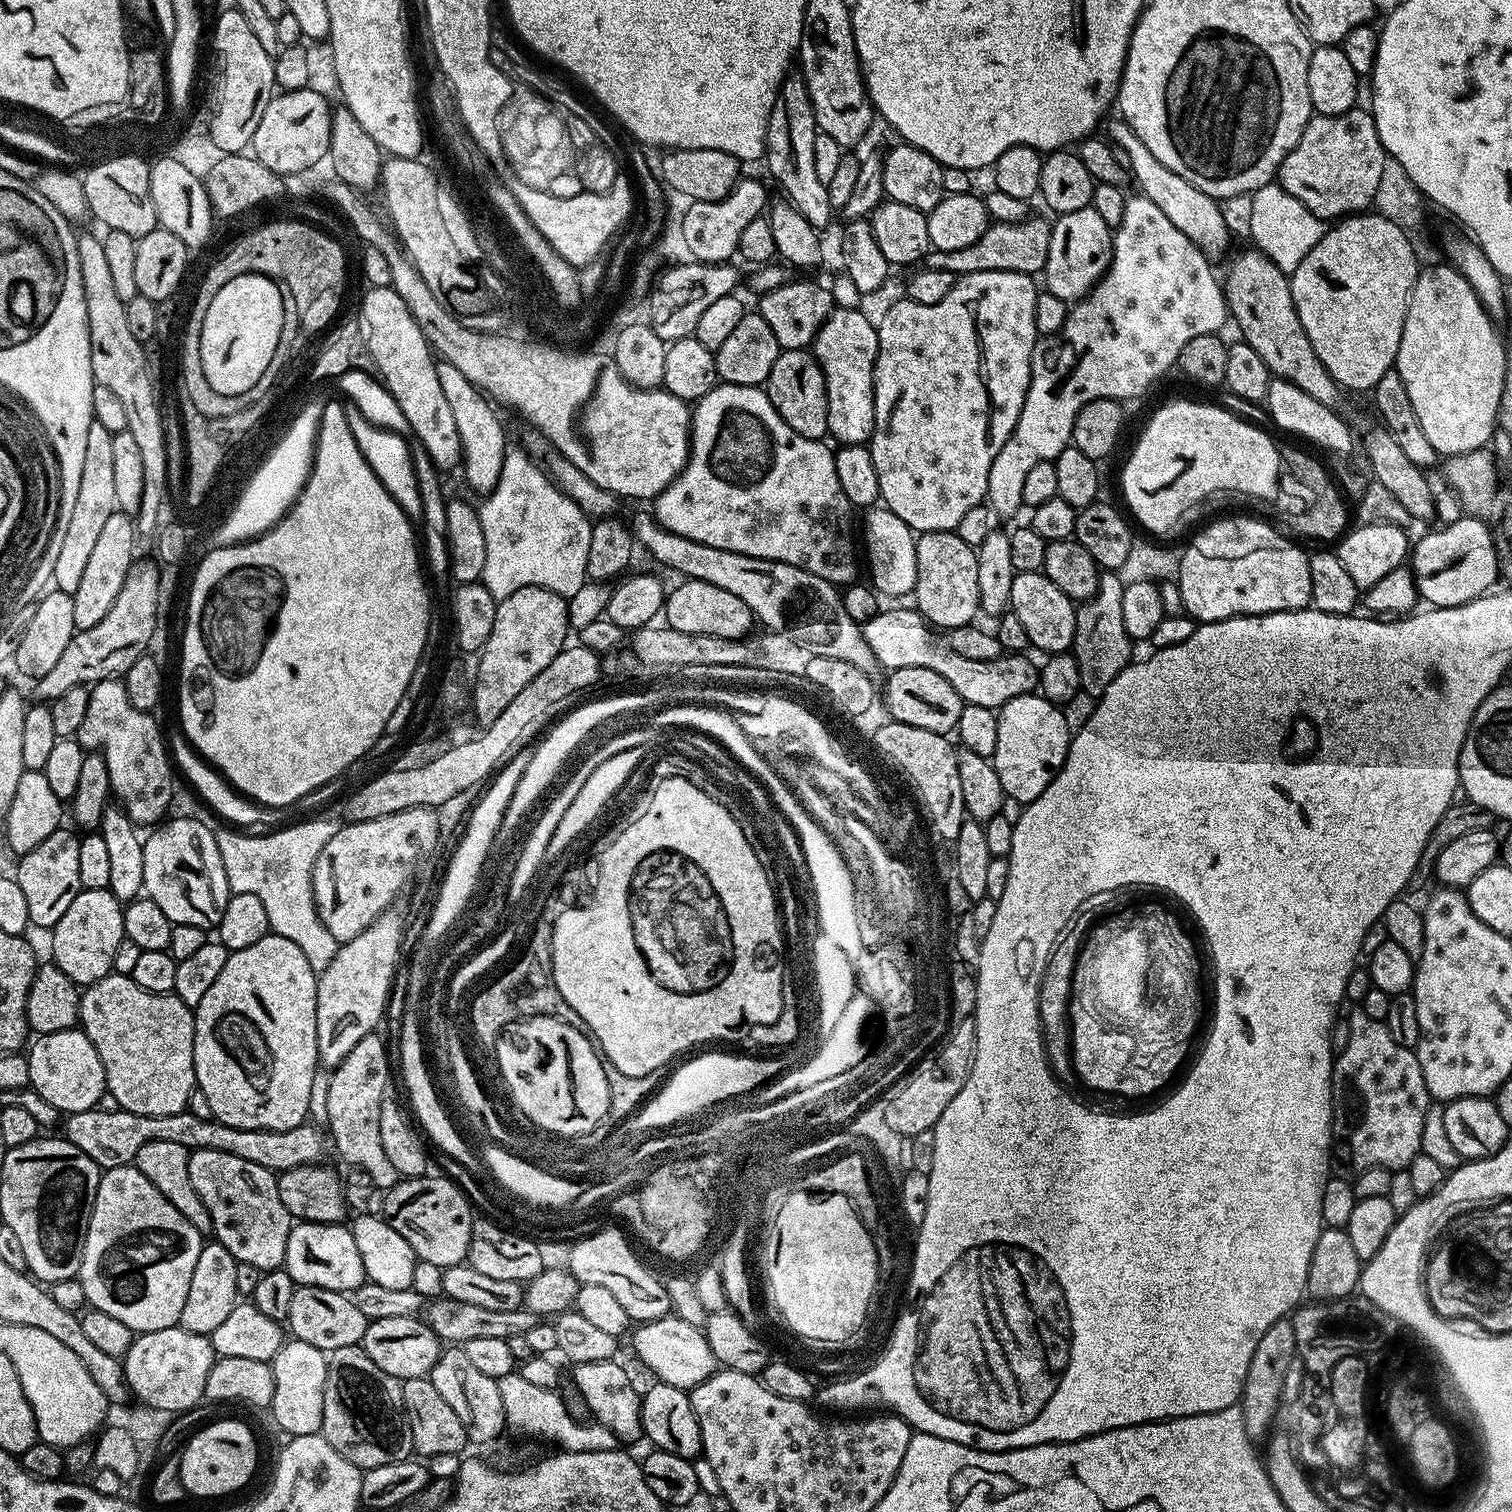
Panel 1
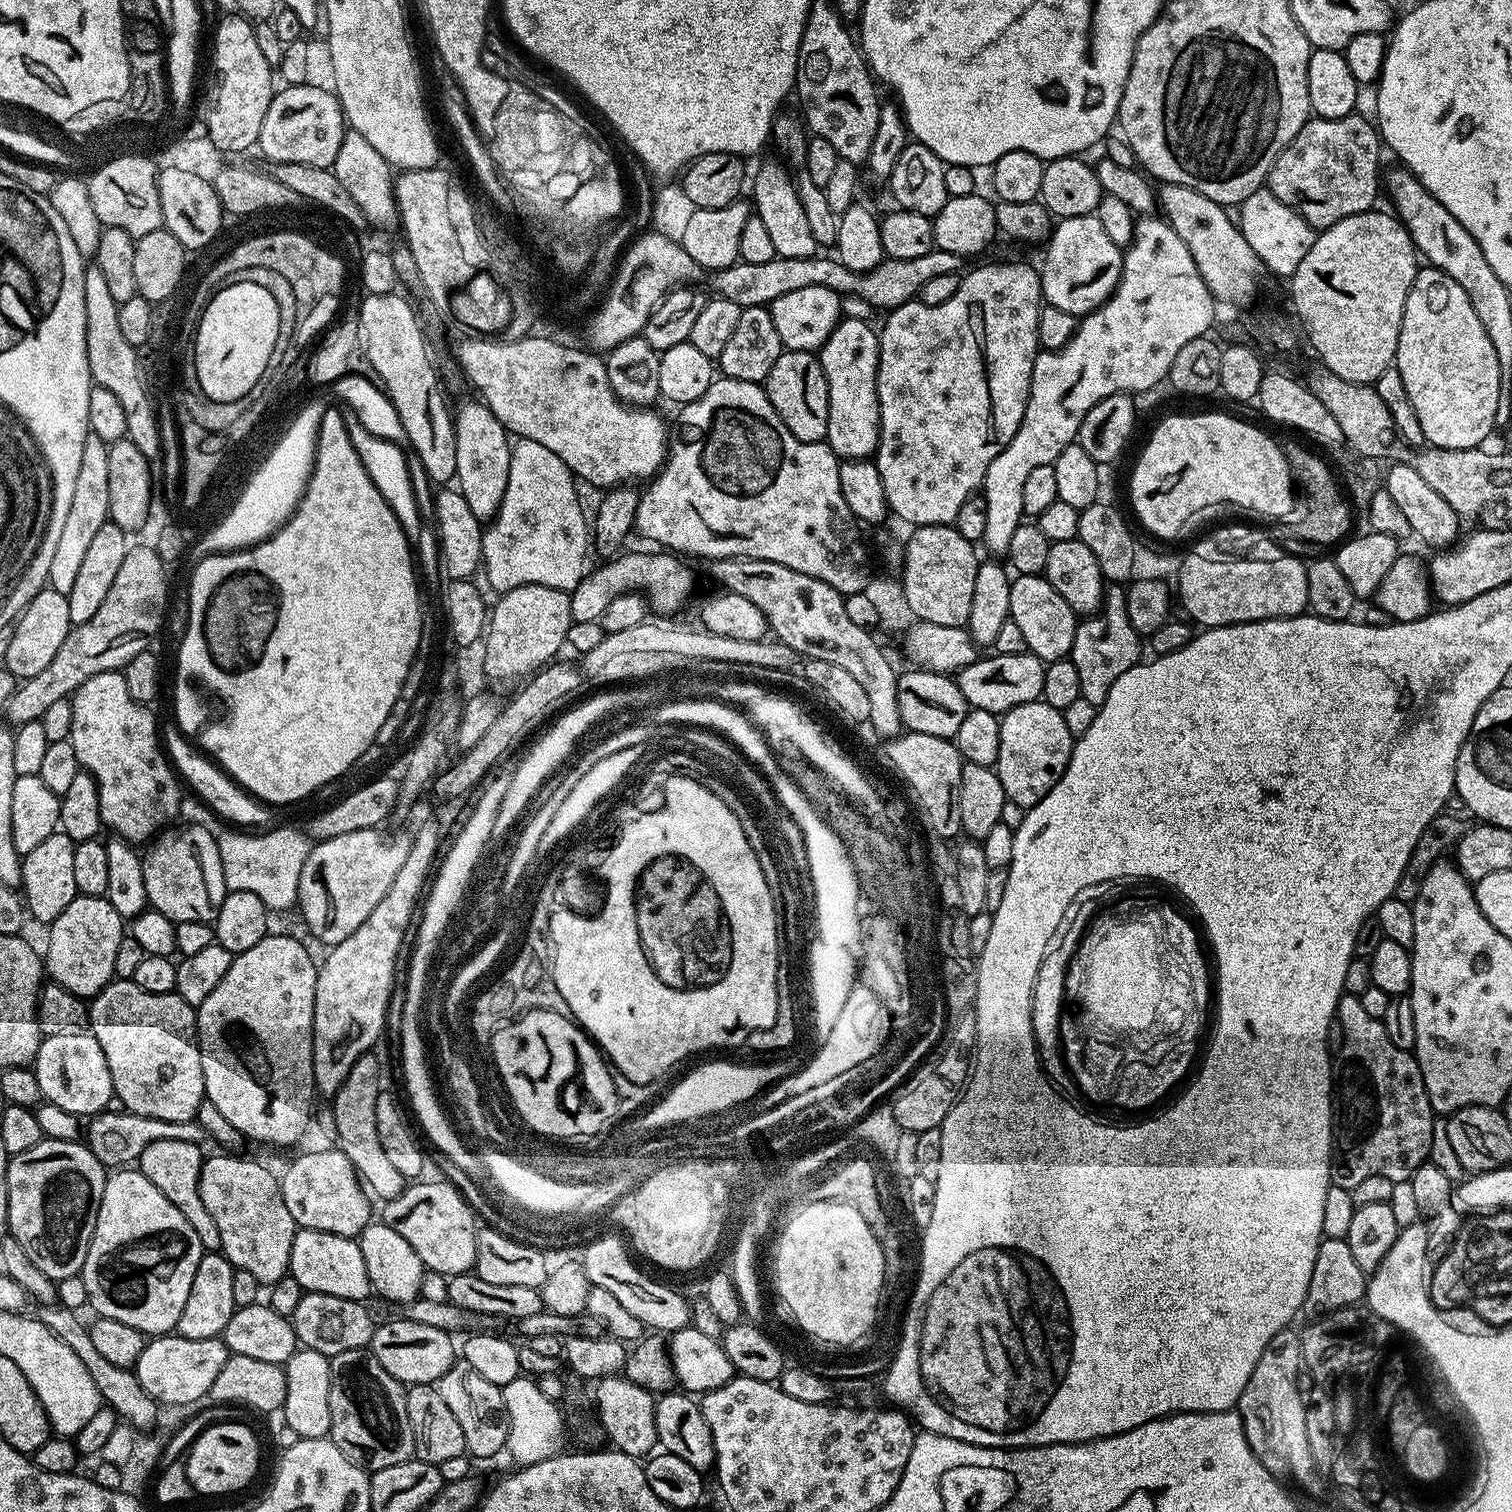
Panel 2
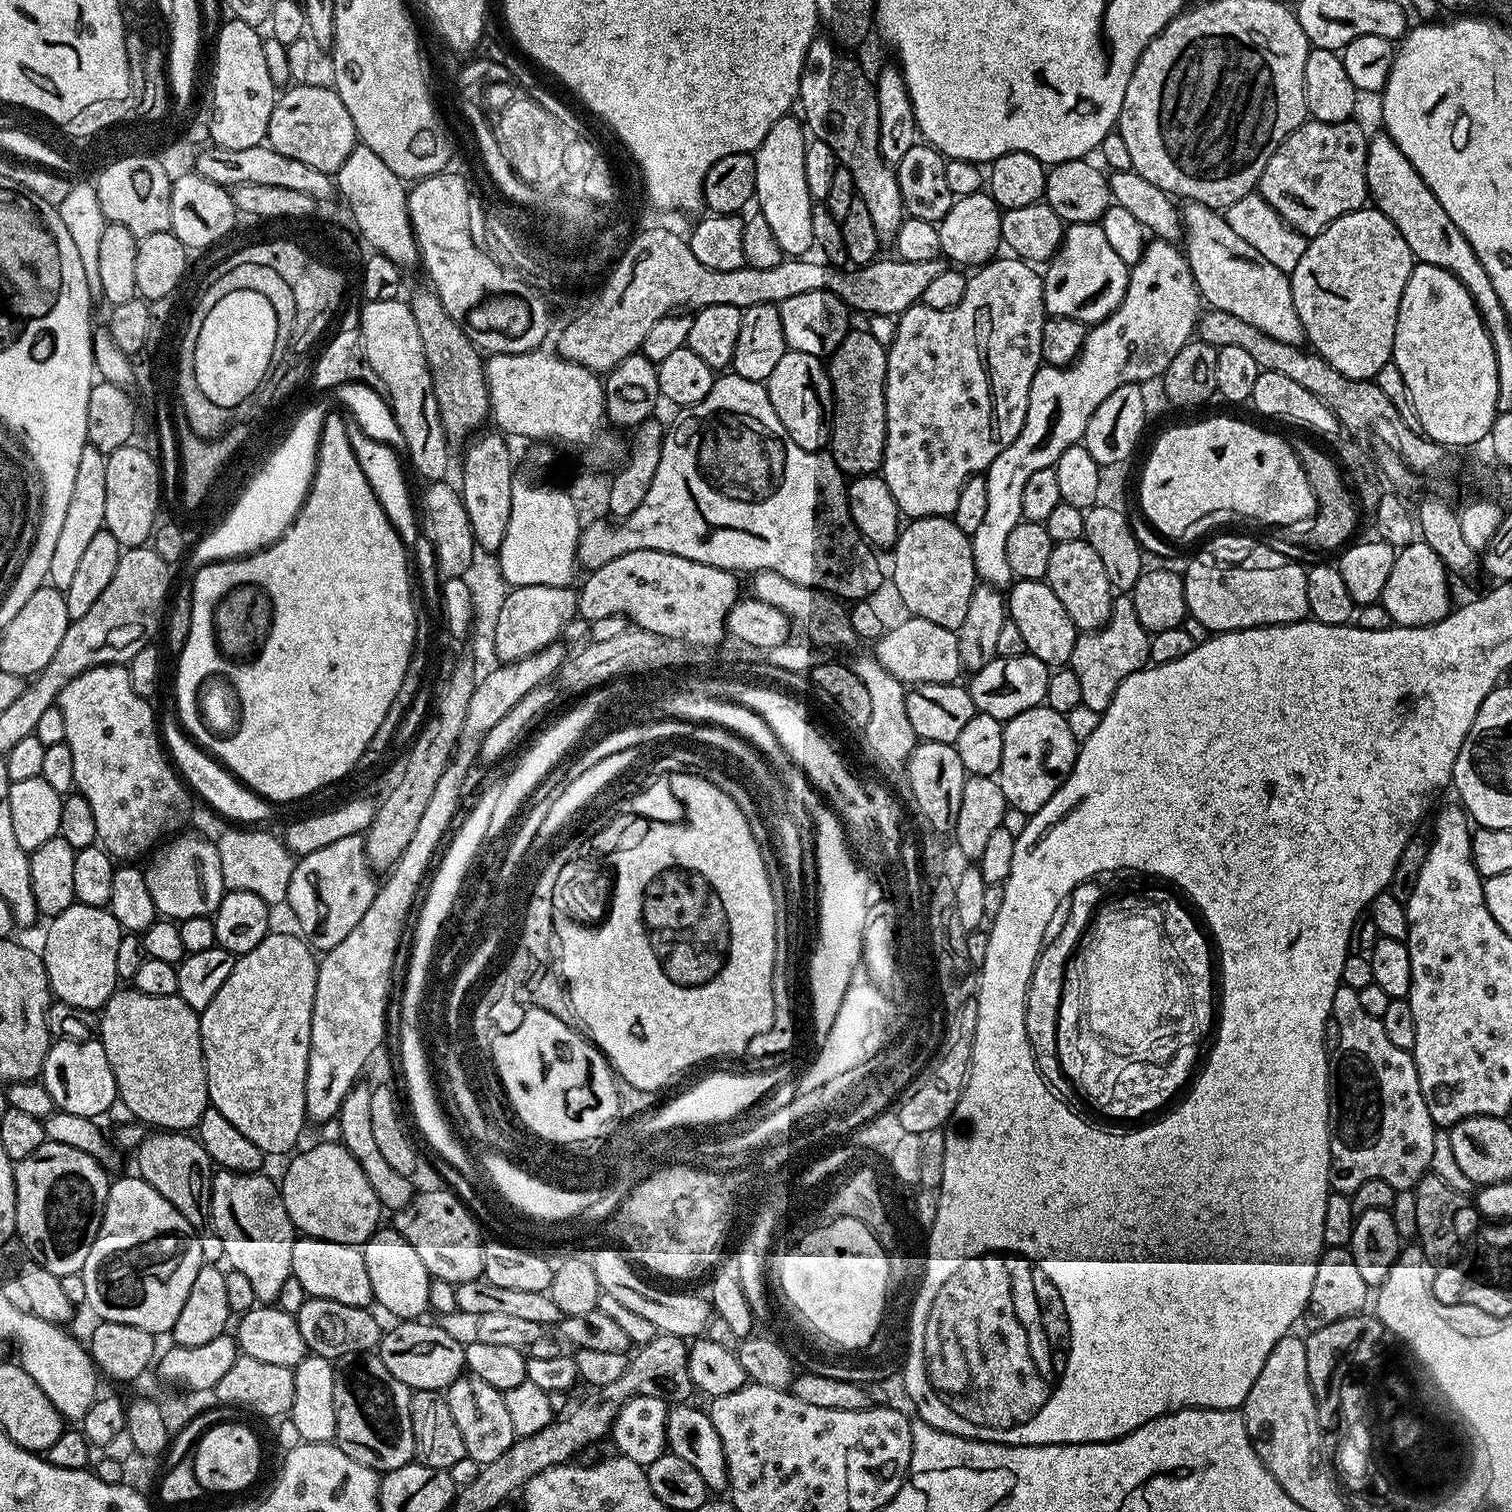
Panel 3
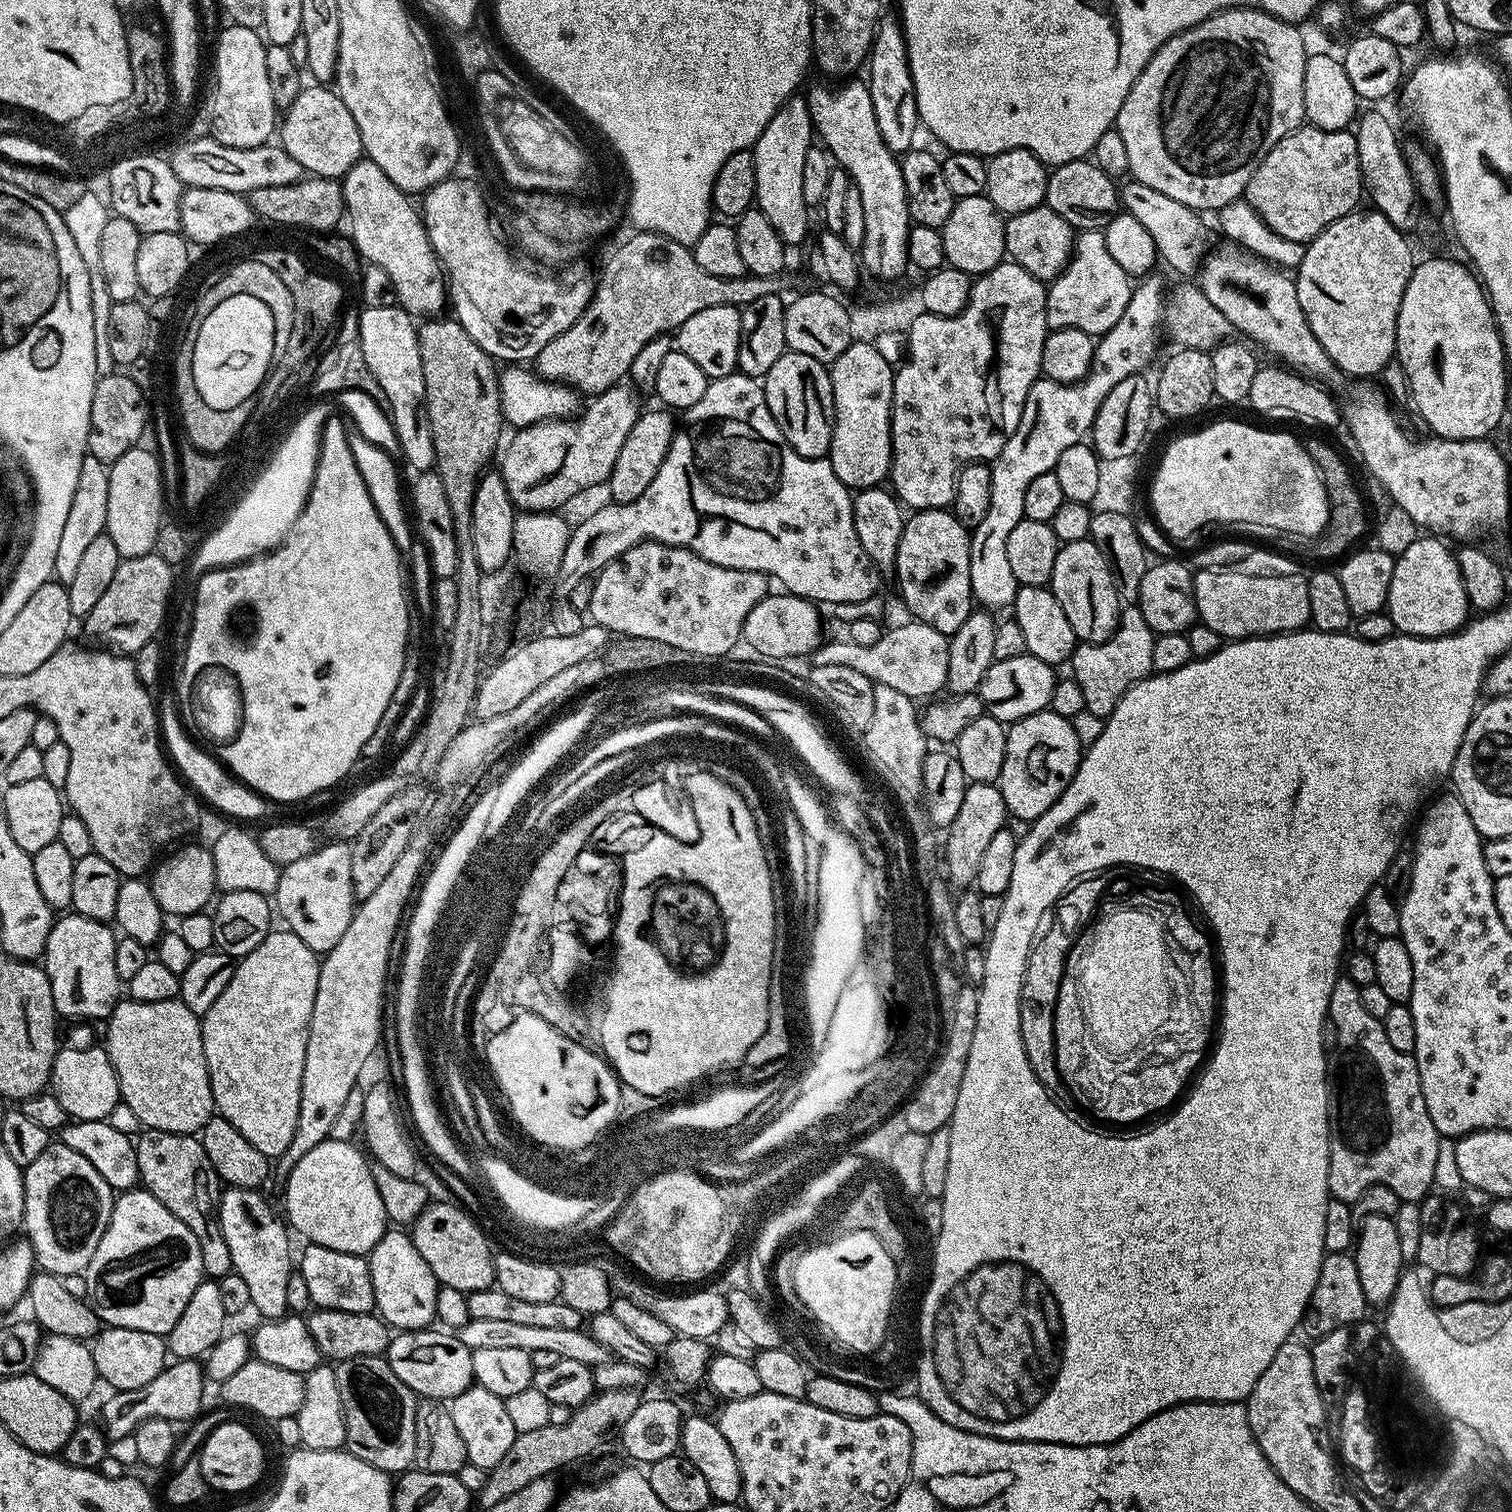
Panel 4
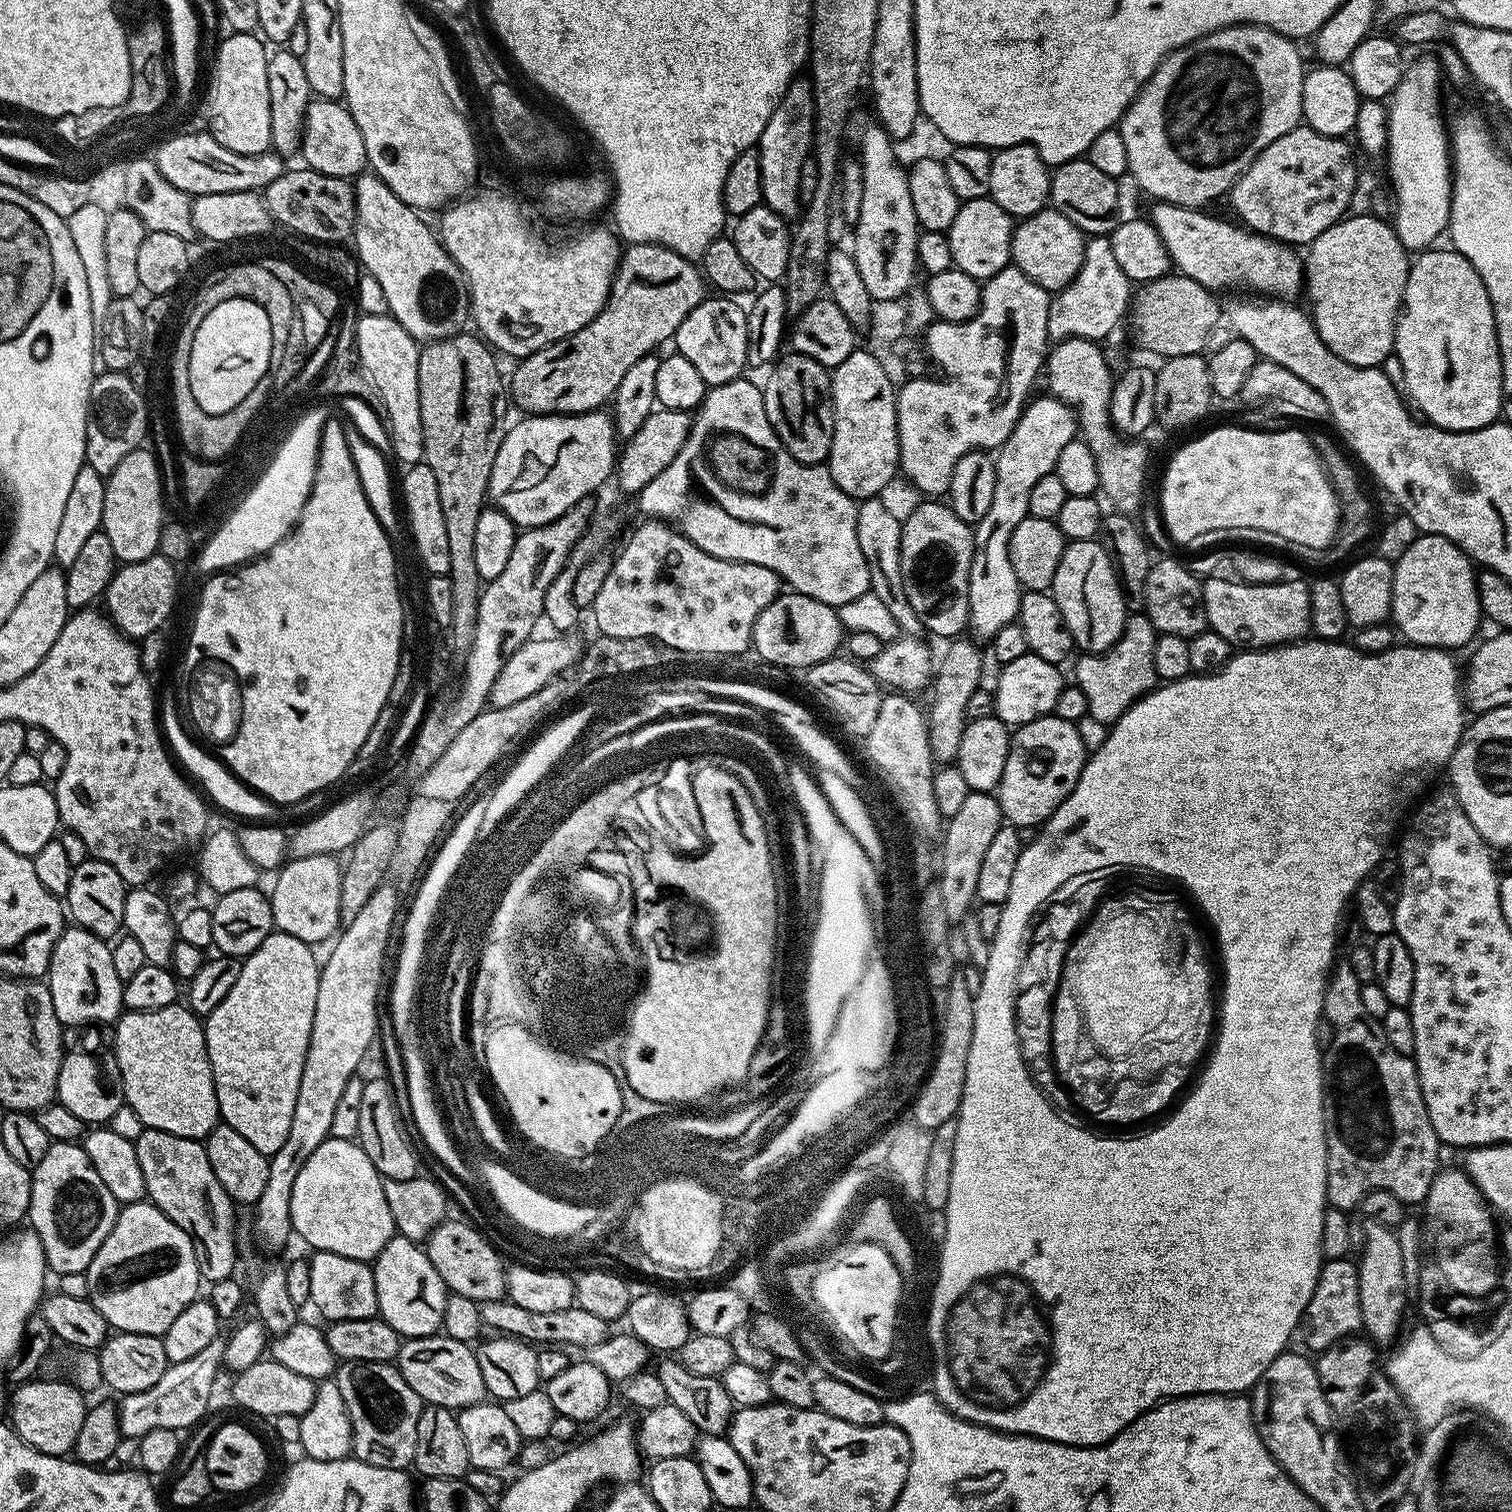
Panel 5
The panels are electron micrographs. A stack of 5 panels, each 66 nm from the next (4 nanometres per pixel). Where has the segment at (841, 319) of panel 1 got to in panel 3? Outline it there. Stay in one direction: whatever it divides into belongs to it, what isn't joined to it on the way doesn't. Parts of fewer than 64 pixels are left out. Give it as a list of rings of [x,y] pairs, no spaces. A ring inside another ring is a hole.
[[[856,330],[849,331],[848,337],[827,361],[834,401],[830,451],[845,477],[870,476],[881,471],[886,442],[884,383],[887,361],[885,341],[880,341],[872,332]]]

